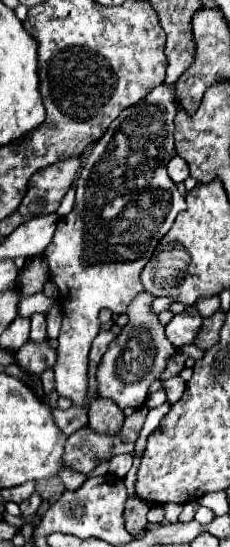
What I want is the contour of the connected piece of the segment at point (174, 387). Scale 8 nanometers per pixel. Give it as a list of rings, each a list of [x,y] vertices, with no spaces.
[[[174,375],[174,377],[166,379],[162,385],[164,385],[164,391],[168,395],[168,403],[176,403],[186,391],[186,381],[180,375]]]

